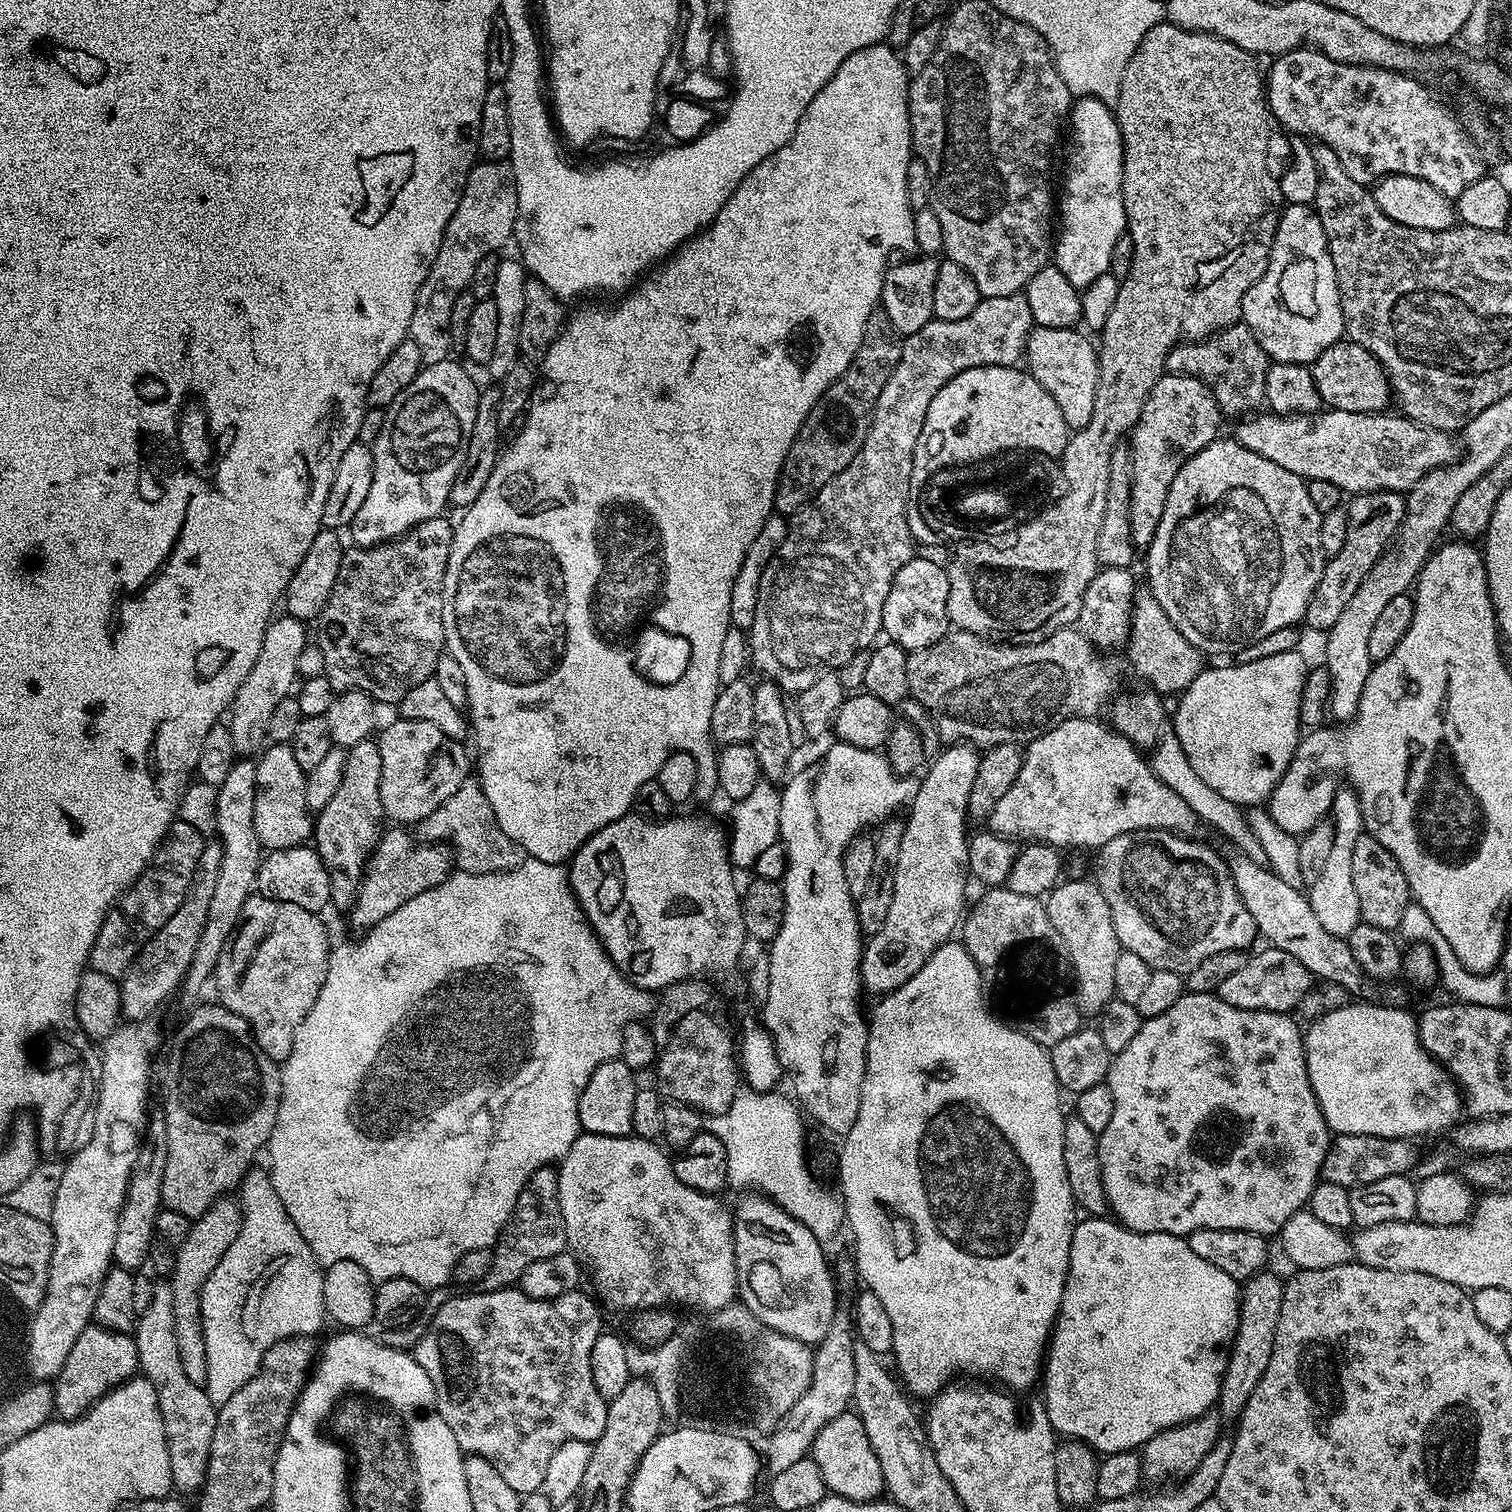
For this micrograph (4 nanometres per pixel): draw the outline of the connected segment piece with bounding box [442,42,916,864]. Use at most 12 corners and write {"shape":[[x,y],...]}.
{"shape":[[903,59],[613,308],[452,533],[498,826],[706,767],[730,590],[891,252]]}

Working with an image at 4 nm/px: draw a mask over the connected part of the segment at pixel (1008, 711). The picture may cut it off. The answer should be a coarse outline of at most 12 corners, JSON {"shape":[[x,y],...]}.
{"shape":[[1069,626],[949,630],[906,658],[941,741],[1027,745],[1099,717],[1120,672]]}

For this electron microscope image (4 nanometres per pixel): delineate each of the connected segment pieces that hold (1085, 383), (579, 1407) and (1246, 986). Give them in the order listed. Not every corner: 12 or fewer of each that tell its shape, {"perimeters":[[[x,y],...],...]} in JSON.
{"perimeters":[[[1033,327],[1026,371],[1084,428],[1098,348],[1076,328]],[[455,1294],[415,1346],[461,1452],[541,1491],[608,1401],[601,1305]],[[1265,947],[1222,982],[1230,1006],[1299,1009],[1314,977],[1286,950]]]}

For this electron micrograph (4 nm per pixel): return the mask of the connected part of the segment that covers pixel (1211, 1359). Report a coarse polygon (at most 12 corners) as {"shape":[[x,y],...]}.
{"shape":[[1072,1231],[1057,1437],[1131,1452],[1209,1411],[1241,1285],[1183,1236]]}

